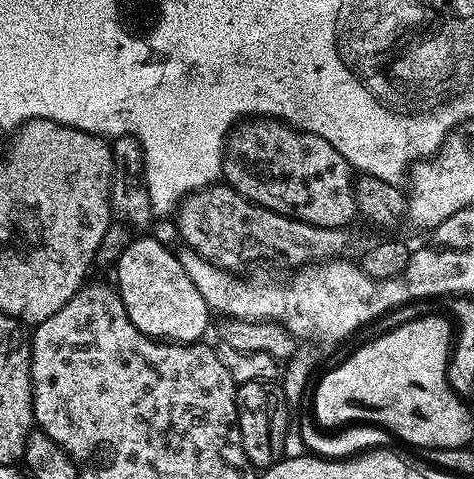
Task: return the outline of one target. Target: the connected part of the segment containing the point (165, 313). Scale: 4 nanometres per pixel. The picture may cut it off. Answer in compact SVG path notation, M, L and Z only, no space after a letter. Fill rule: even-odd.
M138 238L127 241L119 256L118 282L116 289L128 312L128 320L139 332L160 342L189 344L202 342L206 329L210 326L212 315L204 296L188 280L188 272L180 264L177 253L169 250L154 238Z

